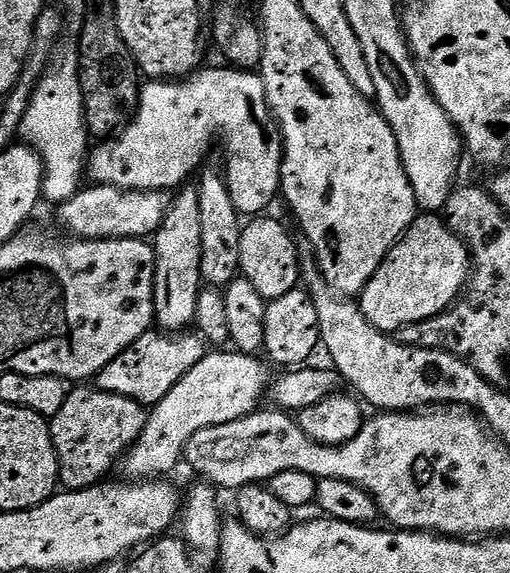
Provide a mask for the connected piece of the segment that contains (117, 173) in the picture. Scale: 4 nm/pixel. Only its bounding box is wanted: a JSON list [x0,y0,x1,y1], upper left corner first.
[86,66,284,217]

